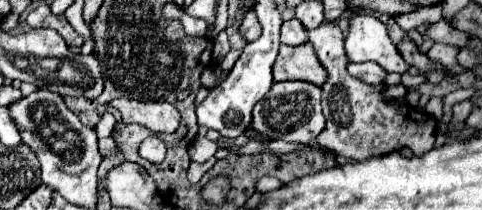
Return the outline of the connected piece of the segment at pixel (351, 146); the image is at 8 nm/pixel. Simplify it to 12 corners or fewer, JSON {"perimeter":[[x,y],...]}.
{"perimeter":[[344,36],[308,38],[328,74],[316,138],[352,160],[434,148],[436,120],[348,74]]}

